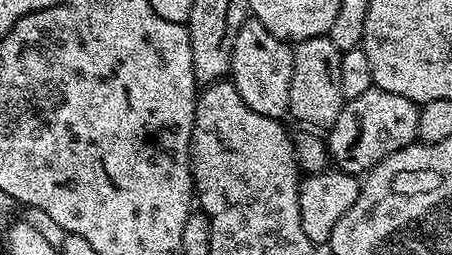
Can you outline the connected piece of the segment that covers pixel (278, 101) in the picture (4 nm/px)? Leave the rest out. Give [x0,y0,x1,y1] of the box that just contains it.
[229,17,293,120]

